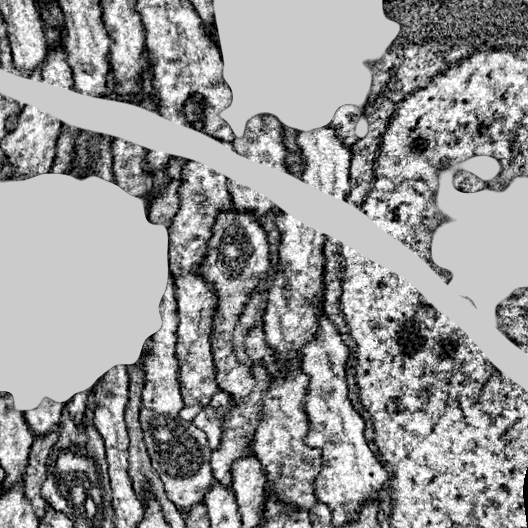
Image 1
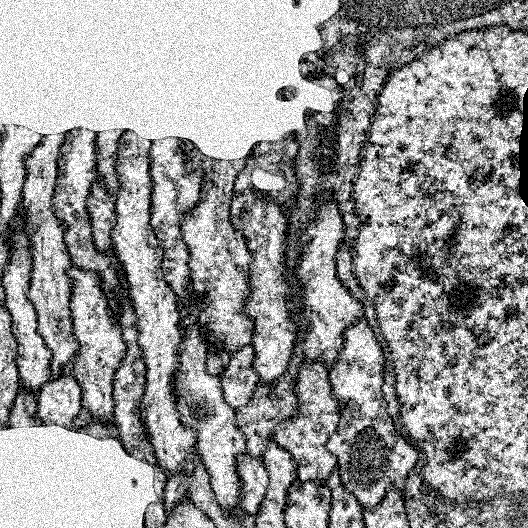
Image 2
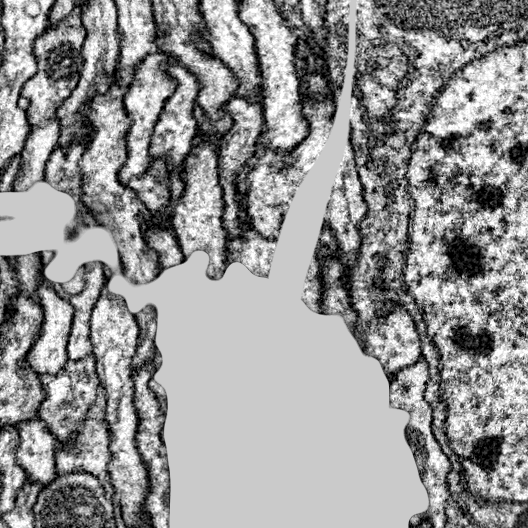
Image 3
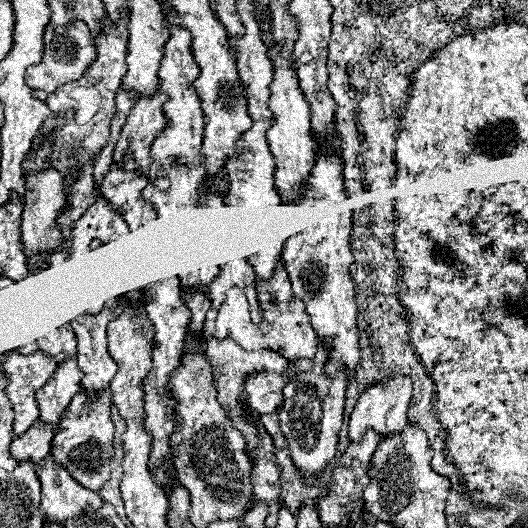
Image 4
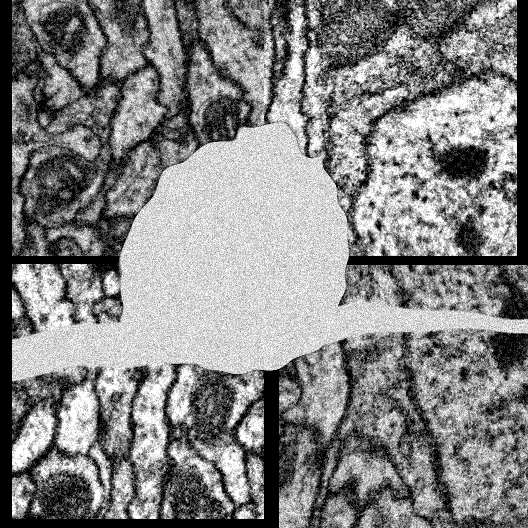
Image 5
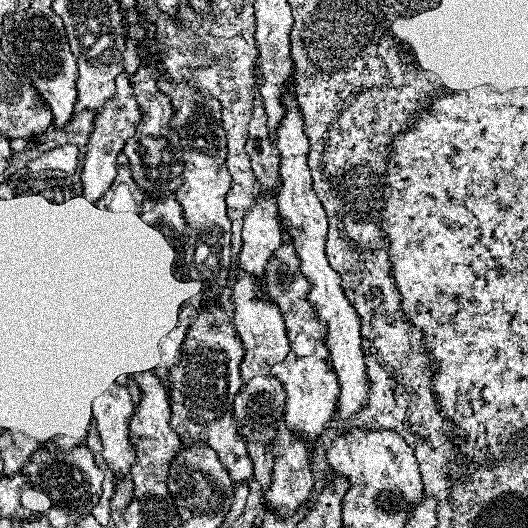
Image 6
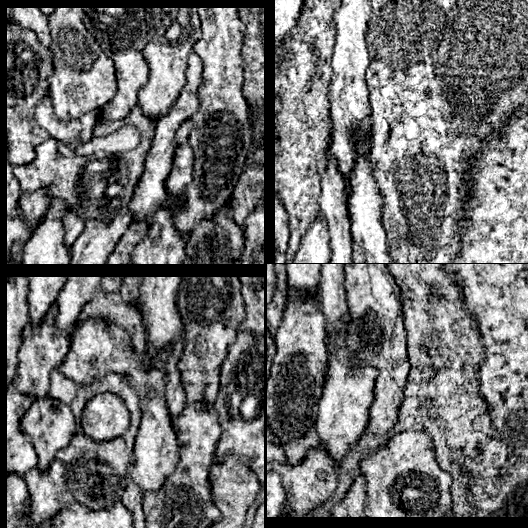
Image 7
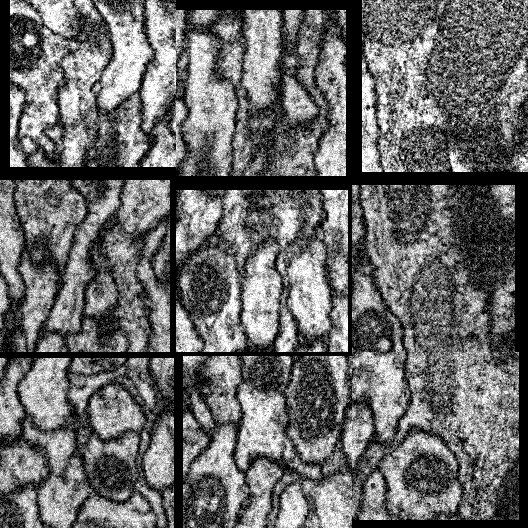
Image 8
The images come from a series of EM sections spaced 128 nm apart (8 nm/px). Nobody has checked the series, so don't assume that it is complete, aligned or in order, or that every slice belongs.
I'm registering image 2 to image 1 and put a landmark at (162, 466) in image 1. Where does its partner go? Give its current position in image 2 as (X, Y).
(185, 422)

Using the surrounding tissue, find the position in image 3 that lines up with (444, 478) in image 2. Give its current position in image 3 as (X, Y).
(471, 479)

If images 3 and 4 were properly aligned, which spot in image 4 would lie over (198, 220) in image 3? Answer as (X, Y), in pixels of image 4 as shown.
(207, 193)

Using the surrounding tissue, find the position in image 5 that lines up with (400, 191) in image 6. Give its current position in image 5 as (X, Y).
(391, 187)

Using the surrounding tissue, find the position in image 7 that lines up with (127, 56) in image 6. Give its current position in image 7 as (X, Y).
(199, 37)

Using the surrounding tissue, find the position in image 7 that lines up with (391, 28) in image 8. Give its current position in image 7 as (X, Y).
(393, 56)

